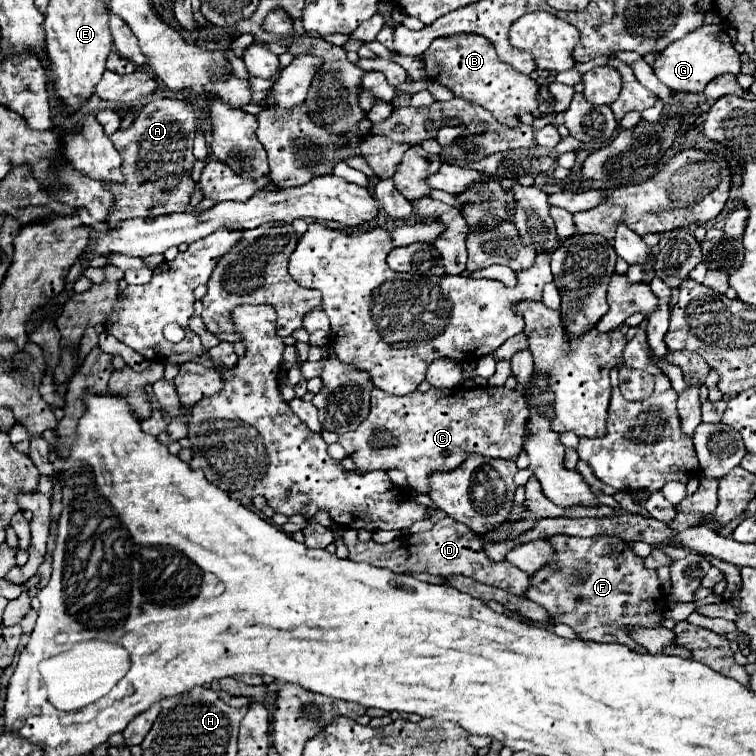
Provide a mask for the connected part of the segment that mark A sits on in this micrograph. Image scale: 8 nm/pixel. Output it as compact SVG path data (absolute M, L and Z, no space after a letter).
M158 97L158 99L152 99L150 103L146 103L140 109L136 121L128 129L116 131L110 137L114 147L122 155L122 171L124 171L126 181L124 183L100 181L100 183L104 183L104 187L108 187L108 191L112 191L112 197L114 197L112 211L106 219L106 223L120 223L120 221L132 219L132 217L156 217L156 215L162 215L162 213L182 213L182 211L186 211L188 199L190 199L190 195L194 193L194 187L196 187L196 183L190 177L194 161L196 161L194 155L192 155L194 131L196 131L196 115L194 115L194 105L188 99Z

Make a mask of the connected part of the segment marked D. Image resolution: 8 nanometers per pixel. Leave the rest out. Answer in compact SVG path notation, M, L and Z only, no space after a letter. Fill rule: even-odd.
M444 517L440 521L436 521L436 525L426 531L424 539L418 543L410 543L404 545L404 541L390 541L390 543L376 543L376 541L360 541L356 537L356 531L346 529L342 535L344 545L348 547L348 559L352 561L364 561L376 567L386 567L394 573L430 573L430 575L442 575L442 577L450 577L450 575L464 575L464 577L472 577L480 583L492 585L492 587L500 587L504 591L512 591L512 595L524 595L528 591L528 575L524 575L524 571L520 571L518 567L512 567L508 561L496 563L492 559L488 559L488 555L484 553L480 539L476 535L472 535L472 531L468 527L464 527L462 523L454 521L452 517Z

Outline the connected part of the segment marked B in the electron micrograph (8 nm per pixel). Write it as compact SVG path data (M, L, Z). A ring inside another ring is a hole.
M458 33L450 37L438 37L428 51L422 53L426 73L432 81L448 87L454 97L478 103L488 109L504 127L518 127L518 113L534 113L538 109L538 83L528 75L518 73L496 57L496 51L488 39L474 33Z

